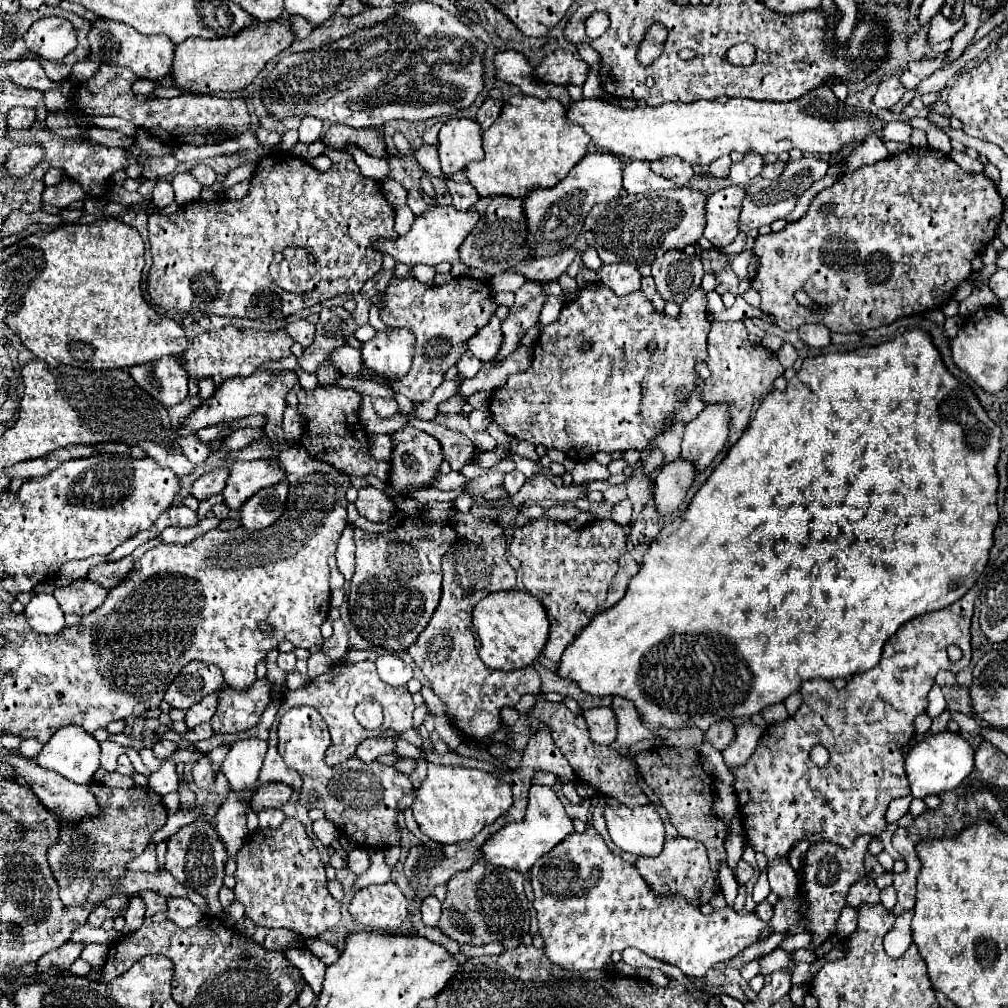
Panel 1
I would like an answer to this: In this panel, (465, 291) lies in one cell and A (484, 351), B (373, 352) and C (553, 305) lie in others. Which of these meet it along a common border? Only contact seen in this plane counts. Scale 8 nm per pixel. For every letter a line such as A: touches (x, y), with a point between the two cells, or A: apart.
A: touches (478, 331)
B: touches (413, 351)
C: apart

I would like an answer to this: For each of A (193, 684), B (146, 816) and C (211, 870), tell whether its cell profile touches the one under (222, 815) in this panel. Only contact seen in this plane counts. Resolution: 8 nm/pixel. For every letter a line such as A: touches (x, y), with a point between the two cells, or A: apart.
A: apart
B: apart
C: touches (220, 839)

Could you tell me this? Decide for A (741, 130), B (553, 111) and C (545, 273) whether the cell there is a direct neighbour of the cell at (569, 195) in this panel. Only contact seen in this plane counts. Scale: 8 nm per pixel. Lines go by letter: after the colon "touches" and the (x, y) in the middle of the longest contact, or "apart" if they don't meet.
A: touches (616, 154)
B: touches (560, 179)
C: touches (554, 253)

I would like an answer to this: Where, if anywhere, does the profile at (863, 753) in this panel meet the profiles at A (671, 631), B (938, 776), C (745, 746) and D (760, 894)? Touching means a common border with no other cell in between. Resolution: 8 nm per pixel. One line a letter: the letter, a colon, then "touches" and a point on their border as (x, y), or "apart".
A: touches (907, 622)
B: touches (906, 776)
C: touches (751, 754)
D: touches (768, 880)

